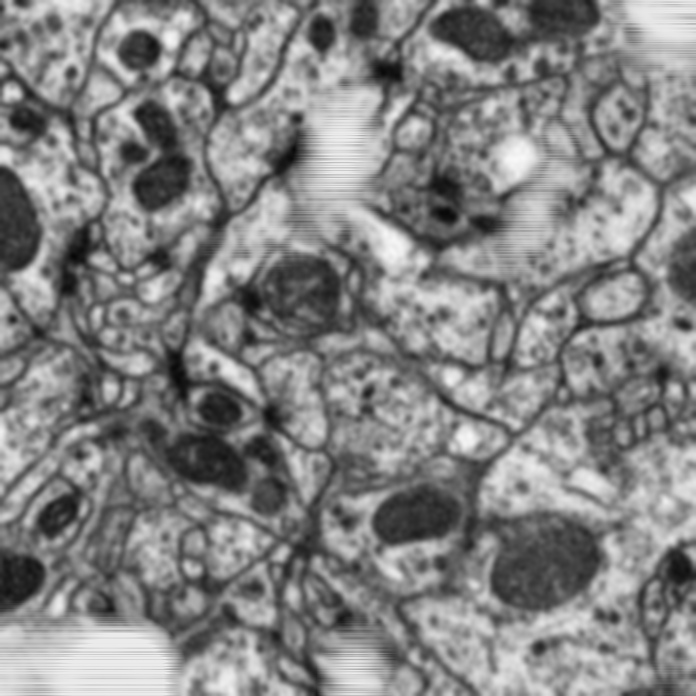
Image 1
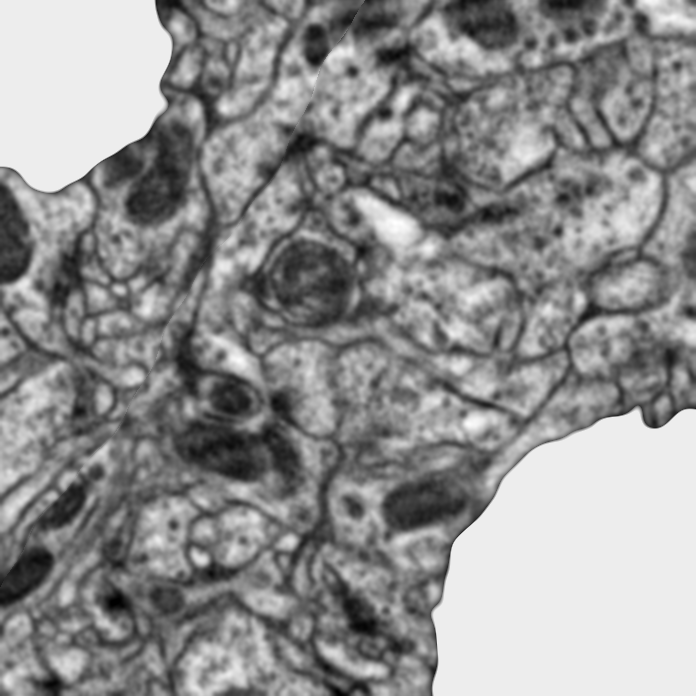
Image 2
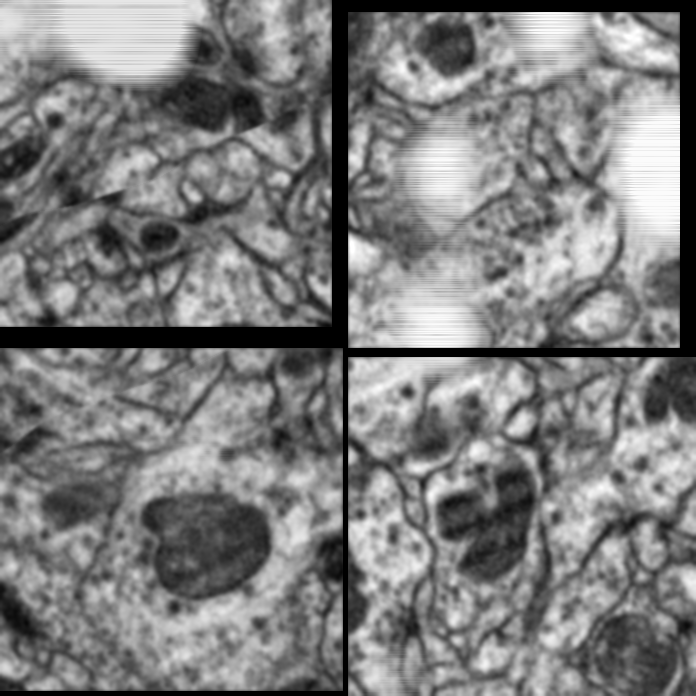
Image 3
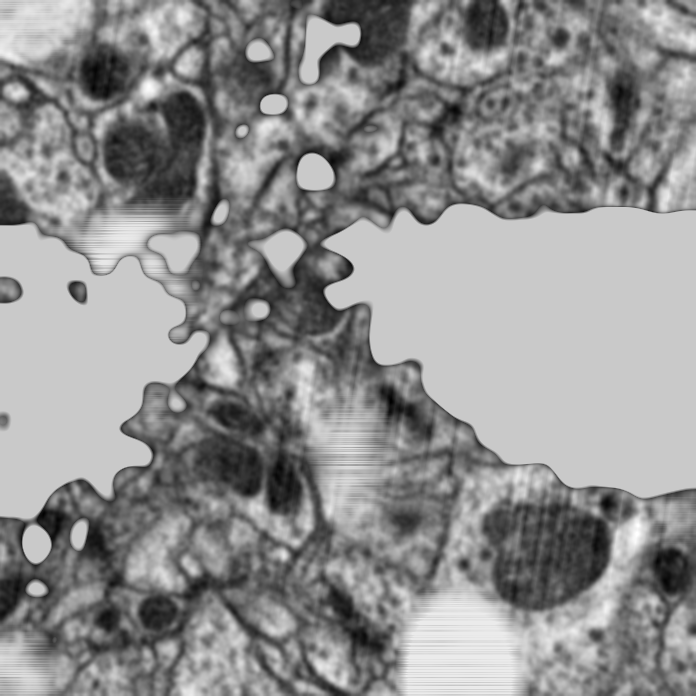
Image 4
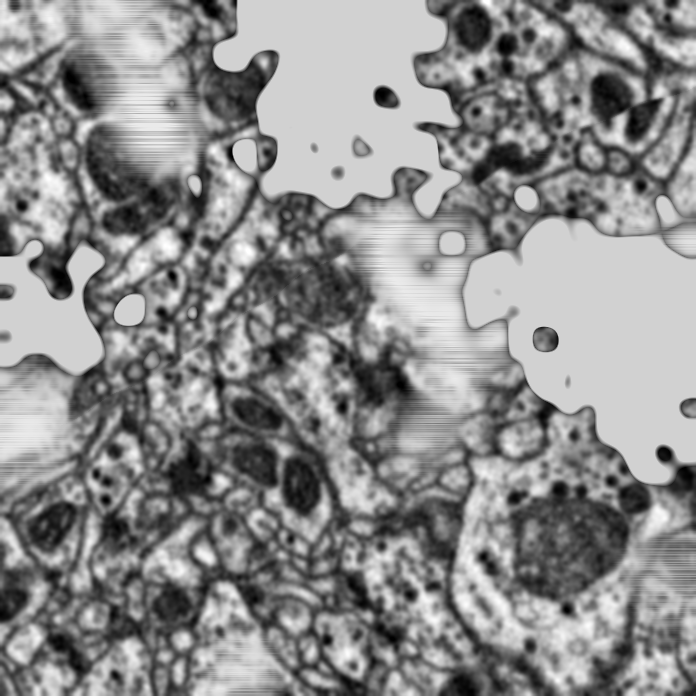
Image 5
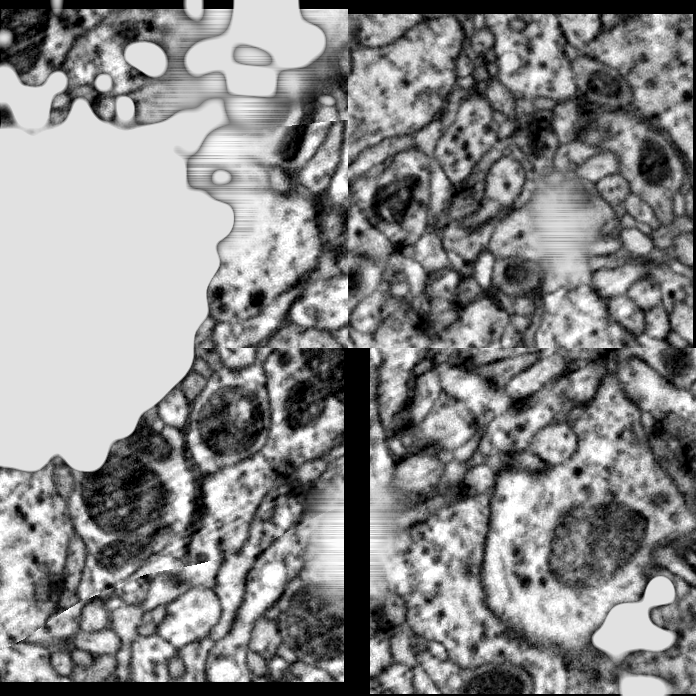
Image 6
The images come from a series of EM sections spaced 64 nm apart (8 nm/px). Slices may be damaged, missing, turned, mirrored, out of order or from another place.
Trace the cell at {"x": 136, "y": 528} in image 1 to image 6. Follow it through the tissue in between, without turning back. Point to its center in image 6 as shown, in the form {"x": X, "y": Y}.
{"x": 517, "y": 237}

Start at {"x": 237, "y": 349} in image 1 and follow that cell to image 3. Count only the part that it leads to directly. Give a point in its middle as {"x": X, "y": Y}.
{"x": 570, "y": 683}

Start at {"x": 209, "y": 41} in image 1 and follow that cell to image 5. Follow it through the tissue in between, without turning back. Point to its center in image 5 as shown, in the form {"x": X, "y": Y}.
{"x": 176, "y": 74}

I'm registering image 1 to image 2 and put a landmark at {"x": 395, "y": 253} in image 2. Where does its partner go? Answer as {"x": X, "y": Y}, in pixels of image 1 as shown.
{"x": 388, "y": 265}

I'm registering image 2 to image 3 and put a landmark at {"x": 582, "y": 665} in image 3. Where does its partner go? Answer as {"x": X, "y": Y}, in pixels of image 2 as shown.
{"x": 259, "y": 290}

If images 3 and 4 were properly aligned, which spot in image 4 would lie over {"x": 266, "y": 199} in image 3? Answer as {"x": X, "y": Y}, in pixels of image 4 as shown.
{"x": 266, "y": 574}

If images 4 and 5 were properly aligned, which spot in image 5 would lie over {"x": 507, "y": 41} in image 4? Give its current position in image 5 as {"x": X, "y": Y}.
{"x": 491, "y": 49}

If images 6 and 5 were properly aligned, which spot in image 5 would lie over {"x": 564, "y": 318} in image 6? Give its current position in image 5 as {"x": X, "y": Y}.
{"x": 218, "y": 649}

